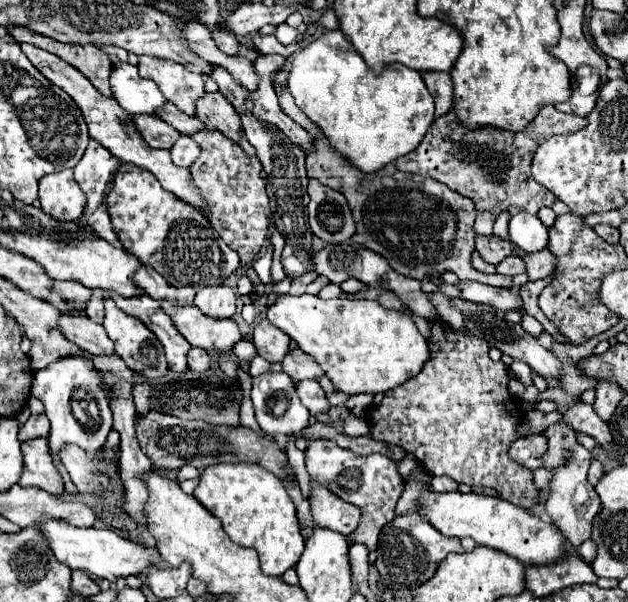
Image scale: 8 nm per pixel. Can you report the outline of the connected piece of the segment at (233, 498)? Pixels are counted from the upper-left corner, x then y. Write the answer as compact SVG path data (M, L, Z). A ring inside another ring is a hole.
M252 462L214 464L202 470L194 498L210 514L220 518L224 532L232 542L246 548L256 548L262 572L266 576L282 576L288 568L296 566L304 550L304 538L298 528L296 506L278 476Z

